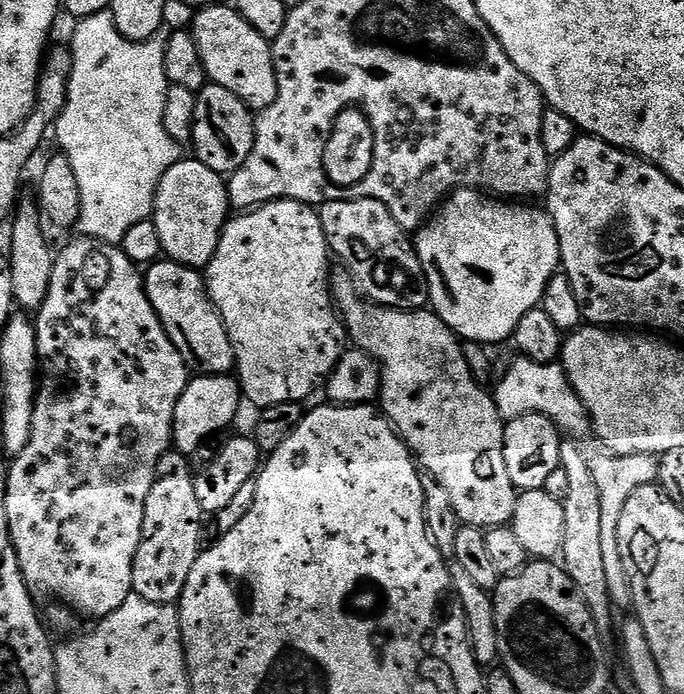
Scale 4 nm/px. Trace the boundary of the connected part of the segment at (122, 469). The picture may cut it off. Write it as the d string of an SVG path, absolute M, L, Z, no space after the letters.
M75 239L61 252L55 253L50 274L50 290L46 290L46 298L34 316L36 354L42 379L38 384L36 403L32 410L30 442L26 450L22 450L20 455L11 461L8 470L6 514L10 518L10 534L16 547L20 569L29 588L37 593L49 592L52 596L61 596L65 605L71 606L77 613L80 611L84 616L103 618L118 610L118 606L122 606L122 602L126 602L126 598L133 595L134 554L138 554L138 546L142 542L146 498L150 498L150 490L157 479L158 462L173 447L174 406L178 406L178 398L182 398L182 390L186 390L190 369L182 354L178 354L178 350L170 342L154 306L150 306L141 269L133 260L126 258L123 247L104 244L101 240Z

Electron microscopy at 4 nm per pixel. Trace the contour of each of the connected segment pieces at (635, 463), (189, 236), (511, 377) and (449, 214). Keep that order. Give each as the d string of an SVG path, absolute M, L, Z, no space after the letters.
M630 454L617 456L591 457L594 482L598 486L598 494L602 498L602 559L606 566L606 586L610 590L610 598L617 609L628 608L632 603L632 587L628 585L626 566L622 566L622 550L618 550L618 521L622 518L622 506L638 490L638 486L657 483L658 460L655 455Z
M182 158L177 164L170 166L170 170L166 170L166 174L161 178L150 218L158 230L160 251L167 259L175 260L176 263L184 264L188 268L204 270L214 258L214 250L218 250L220 232L224 229L229 216L230 205L225 177L219 172L210 170L210 166L206 166L200 160Z
M516 358L516 361L505 370L504 377L500 381L498 380L495 381L495 384L497 384L496 392L494 391L494 399L501 420L507 422L527 412L537 412L553 420L556 423L556 427L560 429L565 437L581 438L580 436L590 432L588 411L584 409L582 398L578 398L578 394L572 389L571 384L568 383L568 375L564 372L563 363L536 364L533 360Z
M458 188L448 194L441 203L437 212L425 223L423 228L417 231L414 238L414 247L419 254L419 260L423 264L425 283L428 290L429 305L437 317L459 339L467 343L478 343L482 346L493 346L496 342L509 341L513 330L517 328L522 315L528 313L531 309L539 307L542 294L545 292L546 282L554 276L560 268L560 243L558 242L557 230L553 226L552 218L541 207L532 208L530 206L520 206L518 202L509 202L501 200L479 189Z

